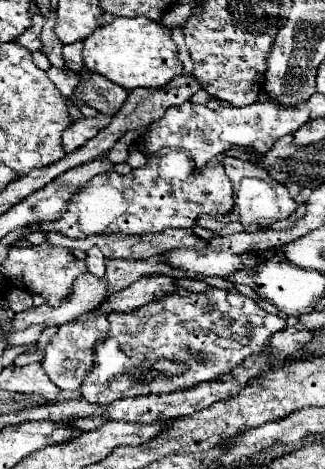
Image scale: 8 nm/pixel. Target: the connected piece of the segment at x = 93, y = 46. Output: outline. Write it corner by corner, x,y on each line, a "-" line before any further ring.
140,16
114,18
114,22
96,28
96,32
84,40
84,66
128,92
134,88
160,88
182,74
178,46
170,38
170,30

